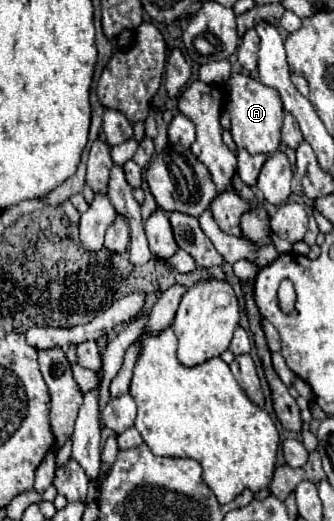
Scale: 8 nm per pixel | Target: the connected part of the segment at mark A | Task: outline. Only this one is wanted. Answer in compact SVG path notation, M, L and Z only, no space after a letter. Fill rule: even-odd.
M244 74L232 76L226 82L224 90L226 90L226 102L228 102L228 110L232 118L230 134L238 150L248 150L250 154L276 152L280 146L280 128L282 128L282 116L284 116L284 108L282 108L278 92L274 92L274 88L268 88L262 82Z

